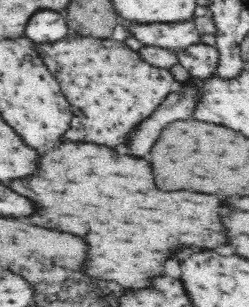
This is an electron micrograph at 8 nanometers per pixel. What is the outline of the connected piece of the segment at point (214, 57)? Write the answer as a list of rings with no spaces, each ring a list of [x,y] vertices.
[[[204,44],[186,47],[185,50],[176,50],[180,64],[190,73],[193,78],[202,81],[215,76],[220,65],[220,52],[216,46]]]

